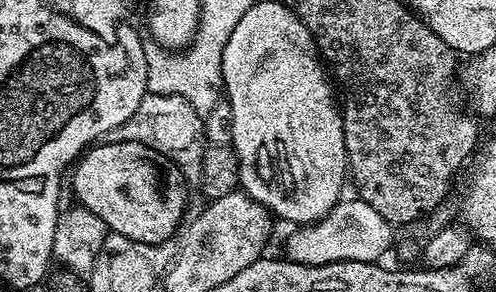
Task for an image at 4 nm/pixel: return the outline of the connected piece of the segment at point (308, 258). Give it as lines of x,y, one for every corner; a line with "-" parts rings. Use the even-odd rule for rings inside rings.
362,198
347,199
339,200
328,216
294,231
286,252
289,260
312,266
344,260
377,262
387,250
391,250
394,243
393,224
384,220
382,215

